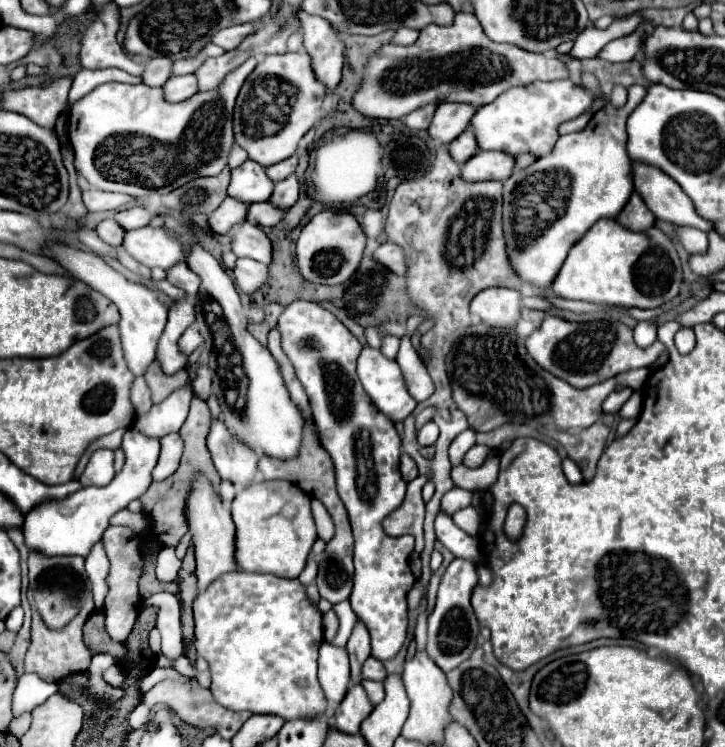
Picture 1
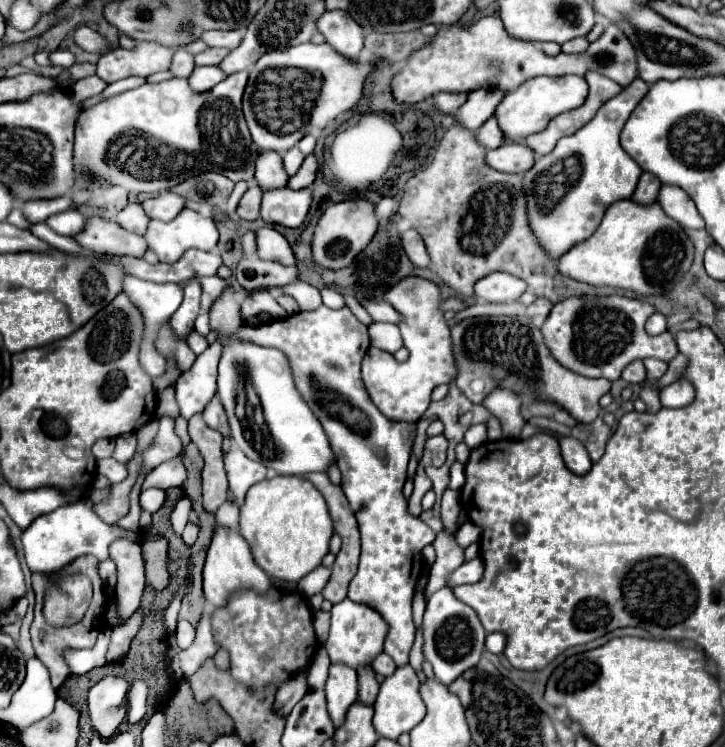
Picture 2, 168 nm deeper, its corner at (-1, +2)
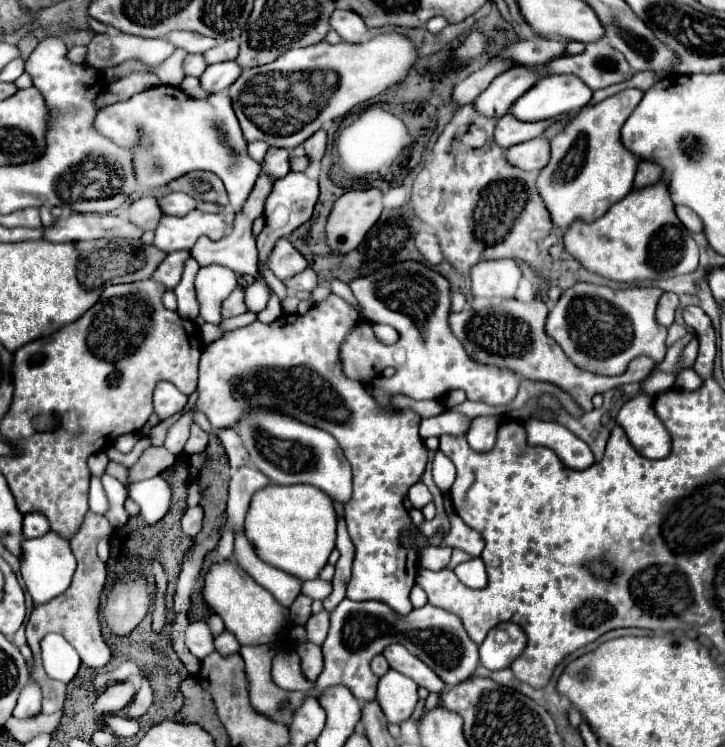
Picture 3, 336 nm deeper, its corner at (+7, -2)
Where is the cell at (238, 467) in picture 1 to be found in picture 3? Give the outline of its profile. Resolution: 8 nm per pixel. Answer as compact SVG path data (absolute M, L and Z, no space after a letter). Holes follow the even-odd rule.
M240 466L232 472L230 486L228 486L228 508L226 508L228 524L232 530L244 528L244 516L252 494L268 484L270 480L252 466Z

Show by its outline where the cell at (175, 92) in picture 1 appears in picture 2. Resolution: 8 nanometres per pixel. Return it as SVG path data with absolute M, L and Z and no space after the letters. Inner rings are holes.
M198 66L188 78L188 82L198 92L206 92L208 88L214 88L224 78L228 78L228 74L220 72L220 66Z

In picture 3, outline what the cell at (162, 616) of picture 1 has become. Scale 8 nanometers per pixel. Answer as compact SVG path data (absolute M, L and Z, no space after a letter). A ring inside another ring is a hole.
M190 622L188 624L188 628L184 632L184 644L200 660L214 650L214 638L210 636L210 630L204 622Z

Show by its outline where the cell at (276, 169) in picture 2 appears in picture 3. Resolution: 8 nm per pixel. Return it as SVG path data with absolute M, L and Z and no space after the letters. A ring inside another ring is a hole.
M270 148L260 166L262 166L262 172L266 172L270 178L274 178L274 180L284 178L290 172L290 168L288 168L288 150Z

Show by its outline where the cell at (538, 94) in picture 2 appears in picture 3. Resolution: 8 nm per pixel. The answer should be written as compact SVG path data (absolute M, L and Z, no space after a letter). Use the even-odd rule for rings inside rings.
M546 76L524 92L510 108L510 114L524 122L548 120L560 114L578 112L592 98L592 90L576 76Z

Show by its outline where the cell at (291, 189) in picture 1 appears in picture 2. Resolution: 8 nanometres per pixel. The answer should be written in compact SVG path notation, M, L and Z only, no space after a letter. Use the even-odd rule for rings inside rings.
M310 154L310 156L306 156L306 160L304 160L302 168L298 170L298 174L288 180L288 188L298 190L298 188L312 186L314 178L316 178L316 172L318 172L318 158L314 154Z

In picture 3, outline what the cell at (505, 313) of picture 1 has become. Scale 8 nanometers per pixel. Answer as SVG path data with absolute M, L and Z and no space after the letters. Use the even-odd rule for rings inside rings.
M488 260L476 264L470 278L474 298L514 298L522 272L514 260Z

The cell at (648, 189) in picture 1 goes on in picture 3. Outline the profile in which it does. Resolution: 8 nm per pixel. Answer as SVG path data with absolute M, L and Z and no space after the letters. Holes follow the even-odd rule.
M674 206L674 212L676 216L680 218L680 222L690 230L690 232L702 232L702 224L700 224L700 218L690 210L690 208L684 208L684 206Z

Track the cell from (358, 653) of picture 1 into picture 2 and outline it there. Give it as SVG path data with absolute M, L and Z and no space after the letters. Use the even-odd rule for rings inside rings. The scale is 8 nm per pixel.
M362 668L362 672L358 672L358 684L360 684L360 692L358 692L358 700L364 700L364 704L374 706L376 696L378 696L378 682L374 678L374 672L370 672L368 668Z

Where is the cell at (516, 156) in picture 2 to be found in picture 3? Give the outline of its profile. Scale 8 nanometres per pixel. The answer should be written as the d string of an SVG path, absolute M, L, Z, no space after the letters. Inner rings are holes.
M528 140L506 150L506 162L520 170L540 170L548 162L548 140Z

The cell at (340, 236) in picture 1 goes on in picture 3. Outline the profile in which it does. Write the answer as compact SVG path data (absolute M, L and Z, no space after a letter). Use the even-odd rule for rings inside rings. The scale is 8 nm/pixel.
M376 188L348 190L346 194L342 194L336 200L336 204L328 216L328 224L326 224L326 244L328 244L330 252L332 254L348 254L348 252L356 250L358 244L364 240L366 232L380 218L380 212L382 212L382 194Z

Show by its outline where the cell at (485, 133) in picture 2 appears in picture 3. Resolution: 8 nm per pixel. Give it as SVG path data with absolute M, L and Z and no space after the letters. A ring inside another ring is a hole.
M506 114L502 118L498 118L496 128L494 128L494 142L500 148L510 148L514 144L538 138L540 132L544 132L544 128L550 124L552 120L544 120L544 122L520 122L514 116Z

